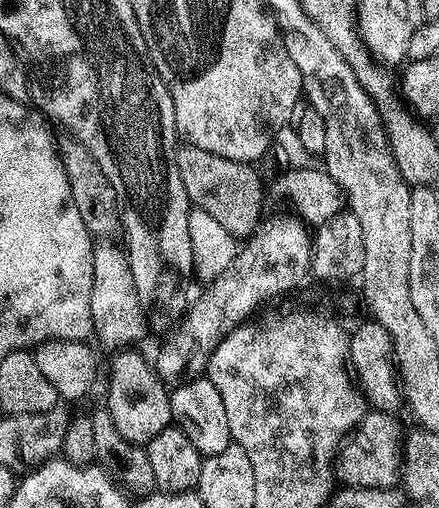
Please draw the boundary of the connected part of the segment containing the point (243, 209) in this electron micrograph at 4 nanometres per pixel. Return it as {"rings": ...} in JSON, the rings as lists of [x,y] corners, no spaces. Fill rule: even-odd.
{"rings":[[[185,143],[178,148],[177,166],[179,179],[183,179],[190,202],[196,208],[207,211],[211,219],[219,219],[223,231],[238,239],[247,239],[257,230],[266,212],[265,189],[250,162],[223,159],[223,155],[211,155],[211,151]]]}

